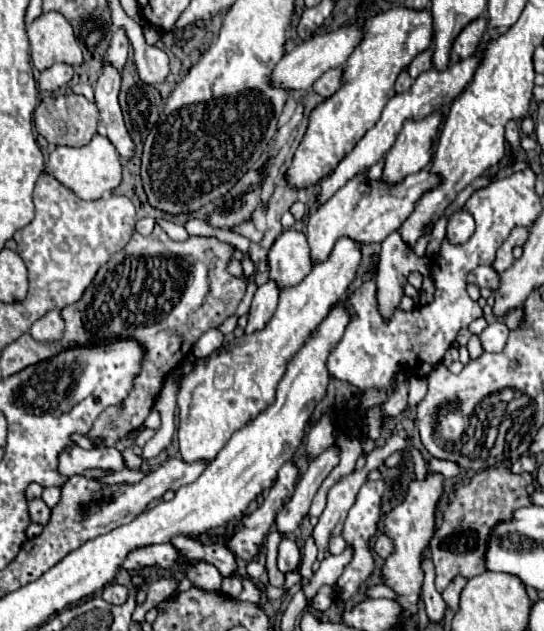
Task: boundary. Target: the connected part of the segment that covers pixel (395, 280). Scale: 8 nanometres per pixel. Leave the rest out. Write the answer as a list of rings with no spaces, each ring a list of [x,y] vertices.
[[[399,231],[389,233],[381,243],[381,257],[375,273],[379,311],[383,311],[383,315],[391,315],[391,311],[399,307],[403,287],[411,271],[422,271],[424,277],[430,276],[429,260],[418,258],[413,249],[401,239]]]

